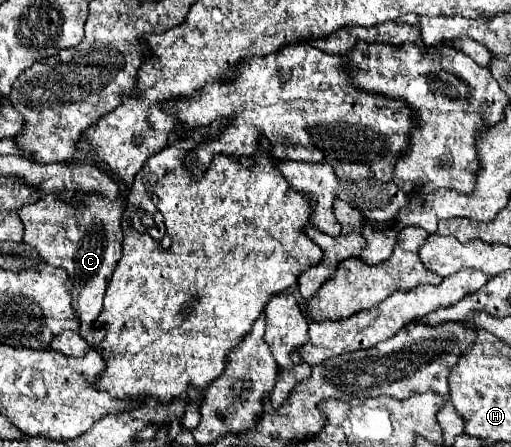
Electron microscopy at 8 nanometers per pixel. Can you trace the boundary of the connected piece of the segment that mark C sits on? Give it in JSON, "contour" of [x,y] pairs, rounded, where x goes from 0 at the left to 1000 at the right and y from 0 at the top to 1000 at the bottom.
{"contour":[[[243,432],[239,445],[215,450],[196,445],[196,436],[172,436],[160,463],[133,459],[114,436],[86,436],[78,450],[39,463],[35,481],[47,499],[47,539],[78,562],[90,588],[106,597],[125,597],[133,606],[141,642],[141,691],[157,714],[157,749],[176,776],[200,767],[207,740],[204,727],[188,727],[200,696],[200,669],[211,642],[211,624],[227,602],[239,570],[239,472],[247,463]]]}

